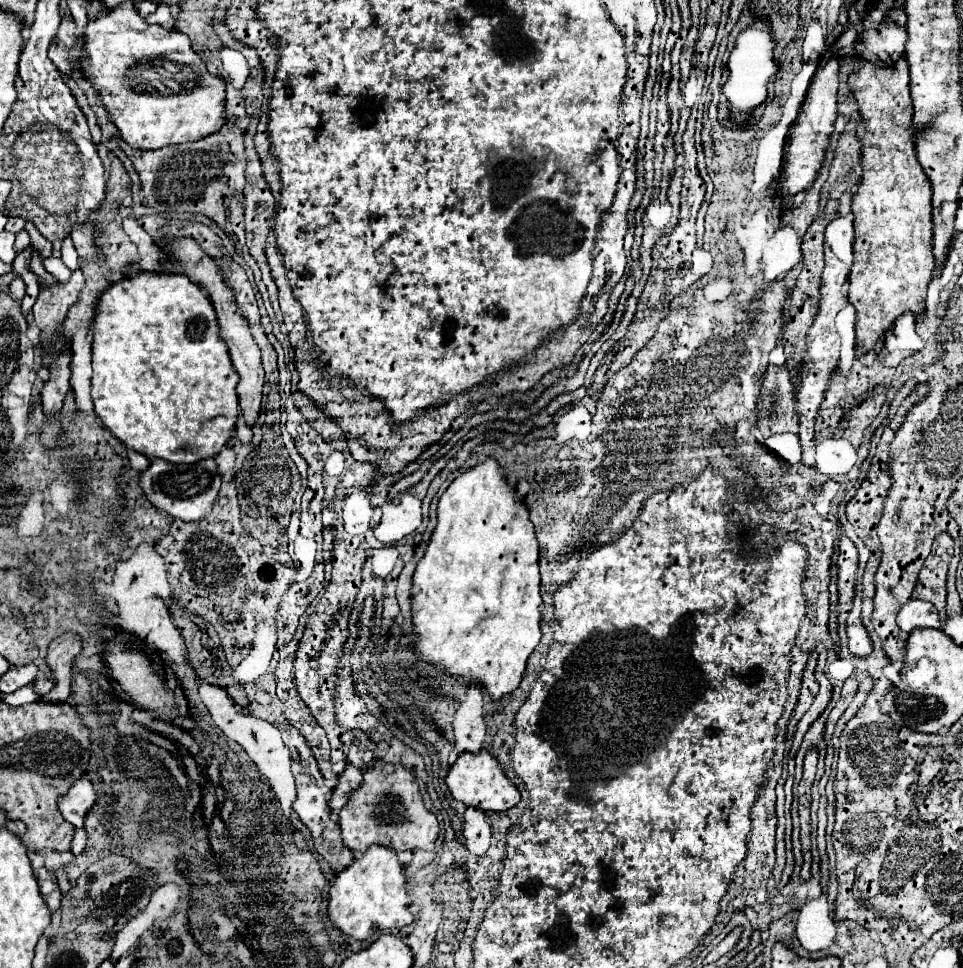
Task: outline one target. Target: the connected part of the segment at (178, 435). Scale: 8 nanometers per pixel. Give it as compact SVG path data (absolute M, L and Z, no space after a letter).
M140 272L134 278L122 278L114 286L110 286L100 300L100 310L94 318L92 324L92 400L94 400L94 410L96 416L102 420L104 428L108 429L122 444L128 448L142 452L146 458L162 458L172 464L196 464L198 460L216 456L230 440L236 430L236 420L238 420L238 396L236 396L236 386L238 386L238 374L232 366L228 348L224 340L220 338L220 326L216 320L216 312L208 296L190 282L188 276L184 274L156 274L156 272Z

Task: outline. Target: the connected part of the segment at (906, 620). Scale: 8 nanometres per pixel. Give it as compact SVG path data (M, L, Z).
M910 598L896 618L900 630L910 632L914 628L940 628L940 616L934 604L918 598Z

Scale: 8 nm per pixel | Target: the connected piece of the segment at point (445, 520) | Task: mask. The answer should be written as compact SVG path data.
M490 456L484 462L478 462L472 468L468 468L466 472L458 474L438 502L438 524L432 532L430 546L428 546L424 558L418 562L416 572L414 572L414 584L420 586L420 592L414 594L414 598L412 598L412 618L414 618L414 626L416 626L414 632L418 634L416 650L424 656L424 660L432 662L434 666L444 668L450 674L460 676L466 682L478 682L478 684L486 686L492 700L498 700L504 694L512 692L520 684L528 656L532 654L532 650L540 642L540 604L542 604L542 598L540 598L538 560L540 560L540 546L538 546L538 540L536 540L536 528L530 522L530 510L528 510L526 502L522 498L518 498L516 490L510 486L500 464Z

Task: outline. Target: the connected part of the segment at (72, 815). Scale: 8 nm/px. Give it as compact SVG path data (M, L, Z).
M82 776L80 780L76 780L70 792L60 798L60 812L70 824L80 828L84 826L84 816L94 804L96 804L96 790L92 782L86 776Z

